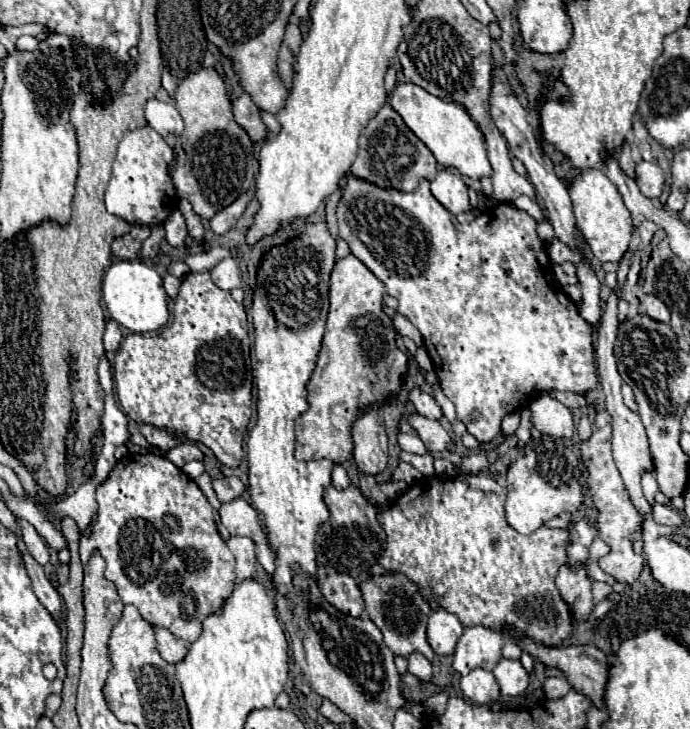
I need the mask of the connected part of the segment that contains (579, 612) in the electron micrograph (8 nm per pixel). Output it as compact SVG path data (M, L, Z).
M561 565L555 583L557 583L561 597L571 607L575 621L585 621L593 609L593 601L591 601L593 599L593 593L591 593L593 581L589 579L587 569L585 567L573 569L569 565Z

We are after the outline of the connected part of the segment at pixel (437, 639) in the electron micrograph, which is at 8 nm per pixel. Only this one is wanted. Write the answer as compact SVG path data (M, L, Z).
M437 609L429 615L427 641L437 655L453 655L461 633L463 625L459 623L457 615L447 613L445 609Z

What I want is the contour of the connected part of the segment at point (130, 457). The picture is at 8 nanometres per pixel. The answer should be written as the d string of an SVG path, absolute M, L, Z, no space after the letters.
M127 453L119 459L109 477L97 487L97 503L99 517L93 533L81 537L81 563L85 565L91 553L99 551L107 563L105 579L115 585L125 605L135 605L143 619L155 627L157 651L167 663L177 665L187 655L187 643L197 641L201 635L203 619L221 613L221 605L235 587L235 557L217 531L211 505L193 479L167 457L153 453Z

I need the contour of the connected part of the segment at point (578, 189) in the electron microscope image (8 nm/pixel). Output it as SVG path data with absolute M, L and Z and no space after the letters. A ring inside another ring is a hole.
M585 169L585 171L579 171L577 177L571 181L569 195L573 201L577 225L581 233L585 235L587 245L591 247L593 255L601 263L621 261L623 253L629 247L631 235L633 235L633 221L631 221L631 213L625 207L617 187L607 179L607 175L601 169Z

